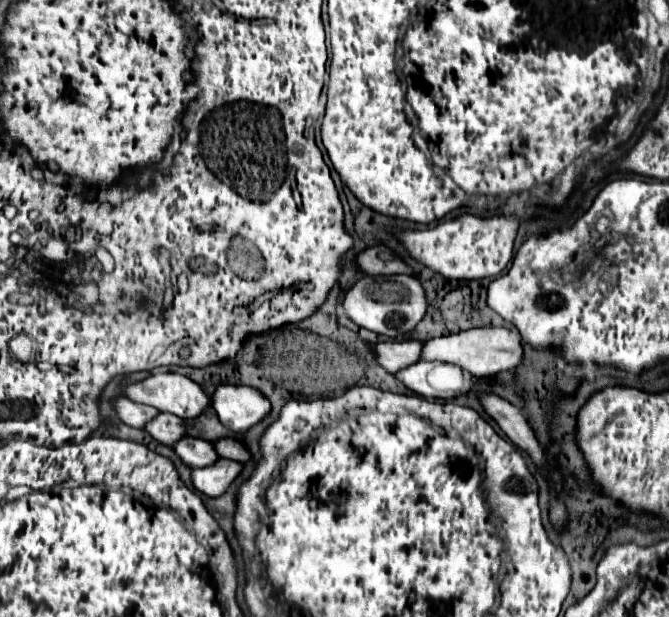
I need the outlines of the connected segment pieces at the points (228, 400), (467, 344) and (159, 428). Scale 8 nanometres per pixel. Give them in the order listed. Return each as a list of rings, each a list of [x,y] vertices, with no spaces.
[[[220,386],[214,392],[214,410],[220,422],[232,432],[246,432],[272,410],[270,400],[252,386]]]
[[[492,326],[490,328],[472,328],[472,330],[464,330],[460,334],[450,334],[450,336],[428,340],[422,350],[422,360],[440,360],[440,362],[456,364],[476,378],[496,376],[504,370],[512,370],[522,364],[522,360],[524,360],[522,336],[516,328],[492,328]]]
[[[158,414],[158,418],[154,418],[152,424],[146,424],[146,432],[154,440],[172,446],[186,436],[186,422],[174,414]]]

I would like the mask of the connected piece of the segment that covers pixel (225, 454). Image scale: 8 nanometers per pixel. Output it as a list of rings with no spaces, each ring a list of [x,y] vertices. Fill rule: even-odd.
[[[222,438],[214,446],[216,446],[216,452],[222,458],[230,458],[230,460],[236,460],[236,462],[242,462],[242,464],[252,458],[250,450],[240,440],[234,440],[234,438]]]

